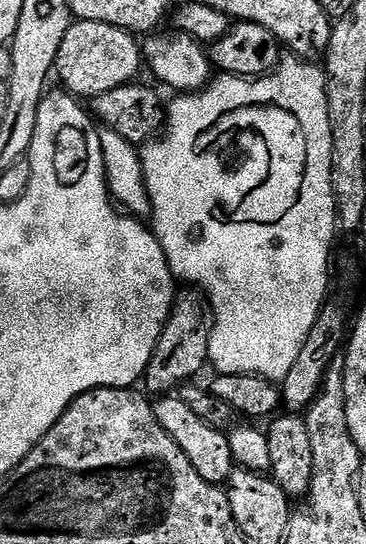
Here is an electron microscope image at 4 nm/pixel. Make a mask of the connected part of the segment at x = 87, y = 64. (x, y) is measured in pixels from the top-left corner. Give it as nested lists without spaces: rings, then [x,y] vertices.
[[[75,20],[69,32],[65,32],[65,40],[61,40],[54,73],[57,78],[59,74],[66,93],[80,100],[90,100],[103,92],[113,92],[115,88],[134,83],[139,66],[141,70],[141,46],[130,30],[93,20]]]

